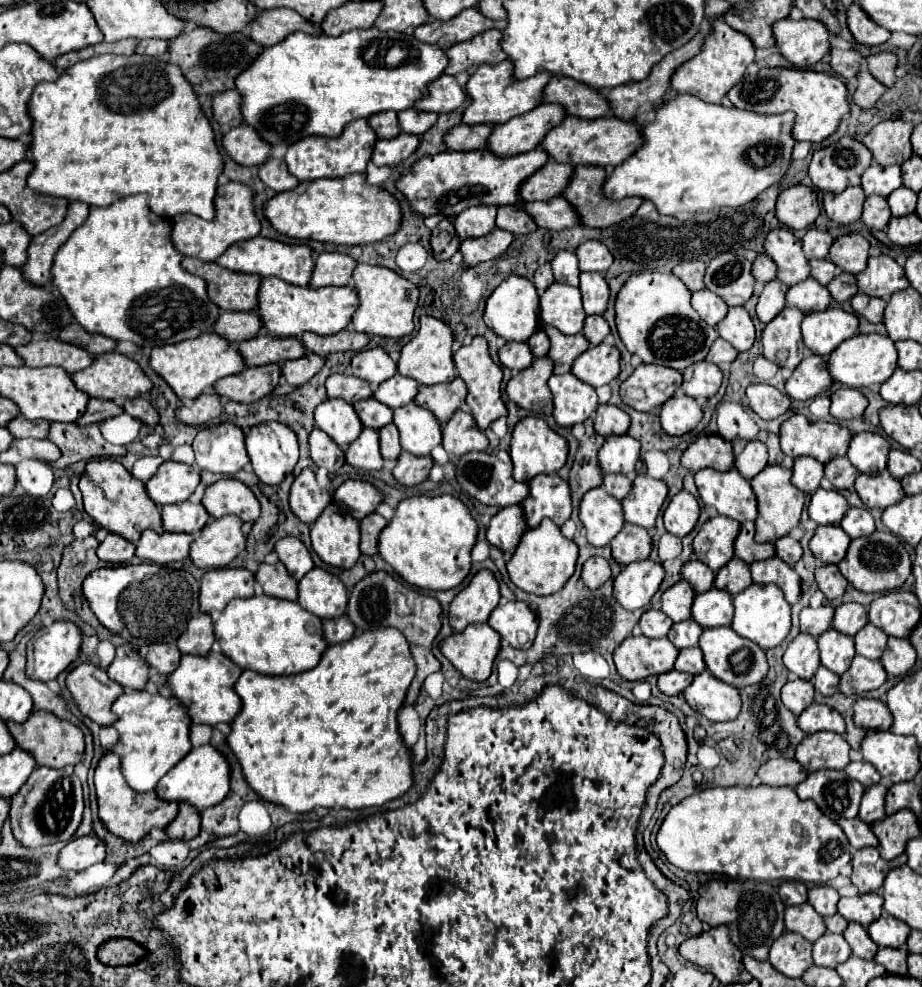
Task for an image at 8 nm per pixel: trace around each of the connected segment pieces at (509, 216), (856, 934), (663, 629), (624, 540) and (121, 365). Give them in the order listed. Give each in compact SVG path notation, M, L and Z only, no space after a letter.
M516 201L514 205L504 205L498 207L498 217L496 217L496 227L506 229L514 235L528 235L532 231L538 229L536 221L532 221L532 217L528 217L528 213L524 213L524 209L520 209L524 201Z
M850 923L848 929L844 931L844 939L852 947L852 955L862 959L874 959L878 945L870 939L868 931L860 923Z
M650 609L650 611L644 611L642 613L638 625L642 629L642 635L648 635L652 639L658 639L658 637L666 637L666 633L672 627L672 621L662 611Z
M626 523L624 529L612 539L612 557L618 565L630 565L642 561L652 551L652 539L646 529Z
M118 351L98 355L90 367L86 367L84 371L74 373L72 375L72 381L76 383L76 387L80 391L86 391L90 397L112 399L112 401L118 401L118 399L134 399L134 397L146 395L152 389L152 381L142 371L142 367L134 359L130 359L130 357L126 357L126 355L118 353Z

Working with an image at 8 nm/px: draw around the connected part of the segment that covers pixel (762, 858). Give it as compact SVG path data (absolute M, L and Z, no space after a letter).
M710 787L698 791L672 807L656 835L656 841L674 867L692 873L728 875L732 879L778 879L824 885L838 875L840 867L850 863L850 845L838 823L828 819L814 801L798 799L792 787Z

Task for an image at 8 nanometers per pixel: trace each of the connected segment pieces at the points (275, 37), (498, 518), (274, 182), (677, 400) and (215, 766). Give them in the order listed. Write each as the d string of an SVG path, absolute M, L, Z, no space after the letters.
M270 9L270 11L262 11L258 13L260 17L256 17L250 27L248 27L248 35L264 45L276 45L278 41L284 41L288 35L302 31L308 35L320 35L322 29L318 25L312 25L308 21L304 21L300 17L300 13L292 11L292 9Z
M518 505L500 509L488 525L486 539L490 545L502 549L502 551L514 551L518 547L518 541L522 533L526 531L526 519Z
M268 159L262 167L260 167L260 179L264 181L264 185L268 185L270 189L274 189L276 193L282 191L290 191L298 187L296 177L292 177L288 173L288 167L282 159Z
M688 395L670 397L660 411L662 429L672 437L690 433L700 423L700 419L702 419L702 409L698 401Z
M202 745L202 747L194 747L188 757L184 757L184 761L180 761L180 765L176 765L176 769L172 769L172 773L166 773L160 783L156 785L156 795L162 801L176 801L176 803L190 803L192 807L196 807L198 811L204 811L208 807L218 805L230 787L230 767L228 761L224 759L224 755L220 751L216 751L212 745Z

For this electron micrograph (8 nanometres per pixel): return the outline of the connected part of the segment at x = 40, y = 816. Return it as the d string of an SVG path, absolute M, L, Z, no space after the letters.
M36 767L22 789L10 799L12 835L24 847L42 847L56 841L70 841L76 833L84 811L80 779L66 769Z

